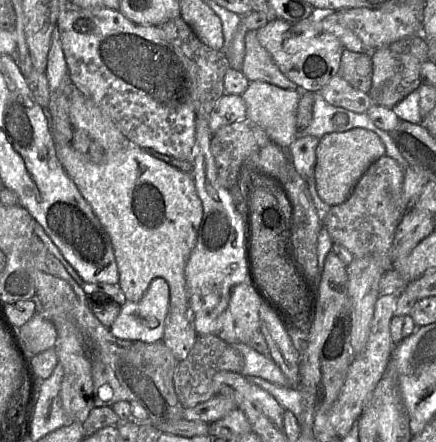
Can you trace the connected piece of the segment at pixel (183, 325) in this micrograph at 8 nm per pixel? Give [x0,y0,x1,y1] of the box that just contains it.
[55,142,203,362]

